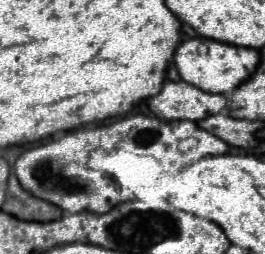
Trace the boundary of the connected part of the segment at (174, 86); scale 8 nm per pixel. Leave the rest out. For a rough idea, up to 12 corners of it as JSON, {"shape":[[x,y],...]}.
{"shape":[[166,81],[148,99],[158,119],[198,123],[228,107],[224,95]]}

